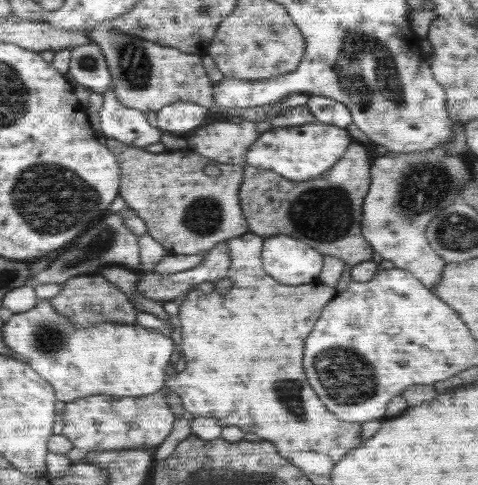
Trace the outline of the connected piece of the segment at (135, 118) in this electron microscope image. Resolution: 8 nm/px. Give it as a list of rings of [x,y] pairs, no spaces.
[[[114,90],[103,93],[104,102],[97,112],[103,135],[138,148],[153,148],[160,143],[162,132],[149,125],[145,112],[122,104]]]

